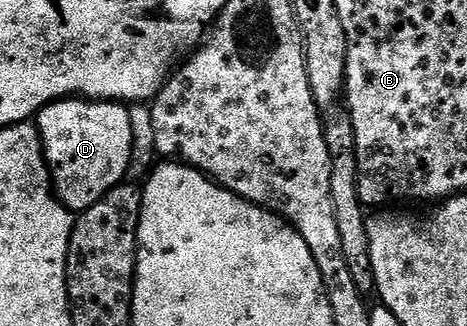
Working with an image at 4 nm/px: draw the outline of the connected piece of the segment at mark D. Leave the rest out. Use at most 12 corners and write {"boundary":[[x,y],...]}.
{"boundary":[[70,96],[35,116],[57,199],[126,181],[128,105]]}

